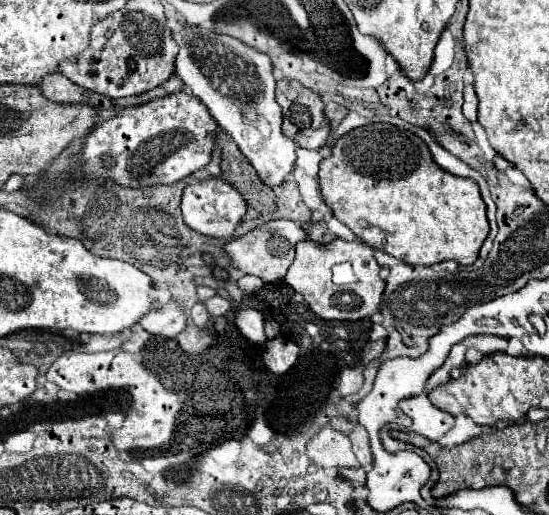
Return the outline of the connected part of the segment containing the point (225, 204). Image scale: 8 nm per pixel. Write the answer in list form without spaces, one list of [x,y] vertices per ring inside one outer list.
[[[222,178],[192,182],[184,188],[184,194],[182,194],[182,214],[184,214],[186,226],[210,238],[230,238],[234,234],[234,228],[242,222],[246,208],[248,206],[242,194],[232,184],[224,182]]]

